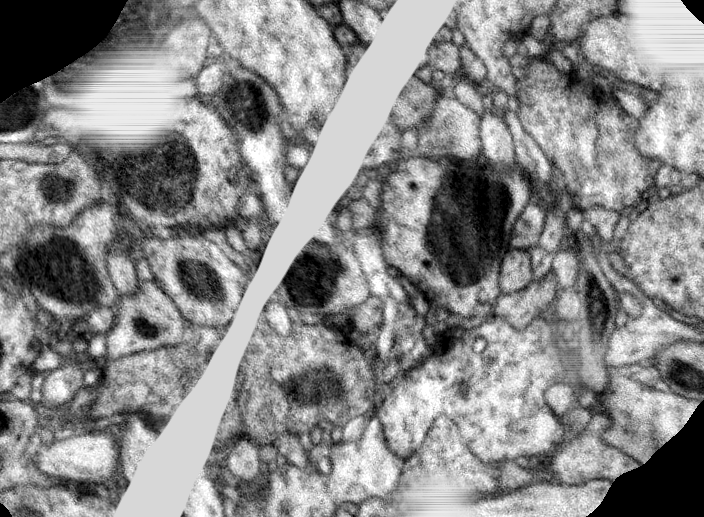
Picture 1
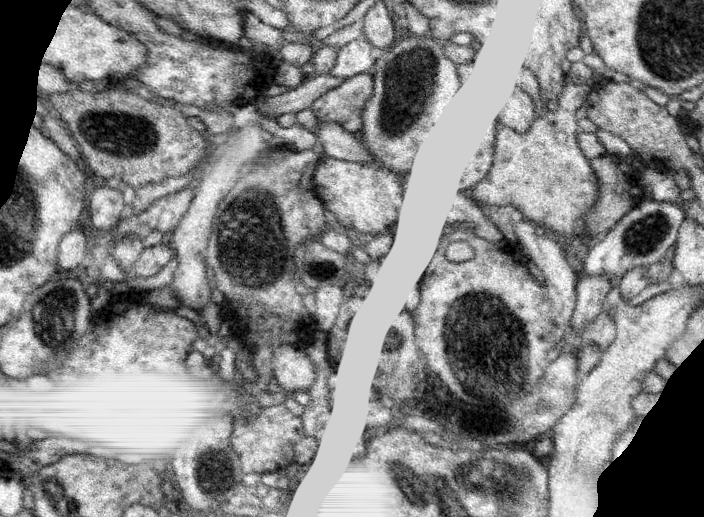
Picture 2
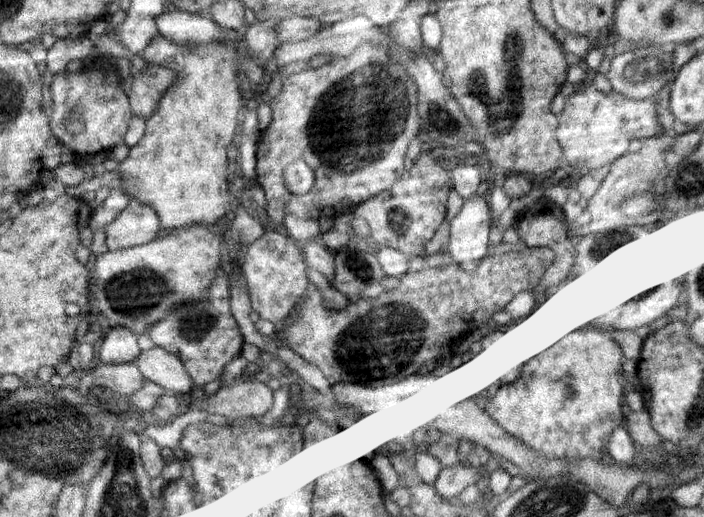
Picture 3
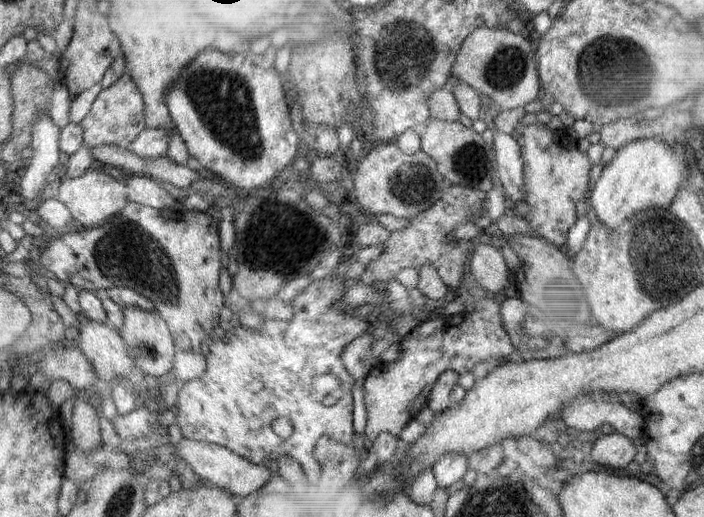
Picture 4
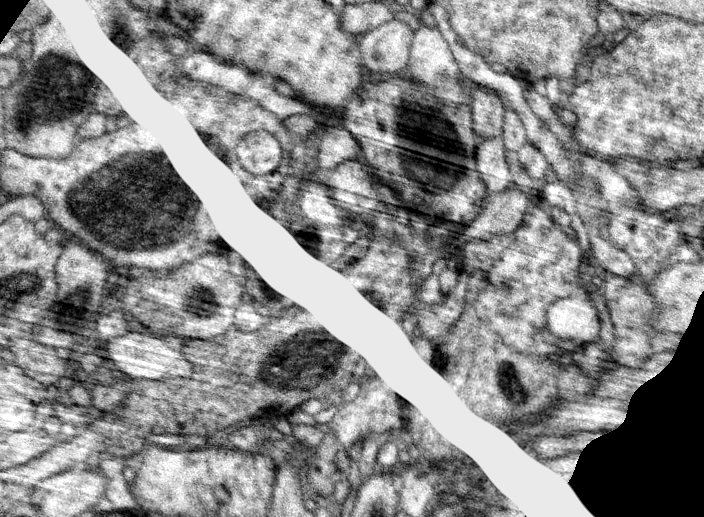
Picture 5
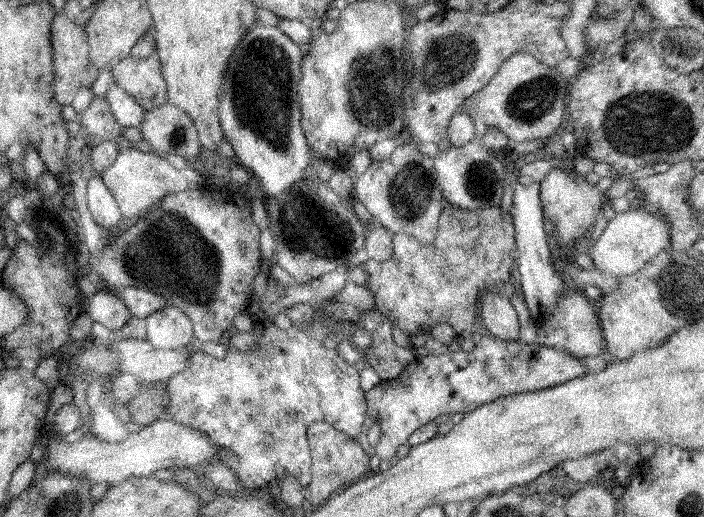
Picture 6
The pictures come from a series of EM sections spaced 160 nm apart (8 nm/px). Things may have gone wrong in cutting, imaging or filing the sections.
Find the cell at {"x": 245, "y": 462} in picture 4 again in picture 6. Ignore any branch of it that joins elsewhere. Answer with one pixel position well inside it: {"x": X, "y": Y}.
{"x": 163, "y": 446}

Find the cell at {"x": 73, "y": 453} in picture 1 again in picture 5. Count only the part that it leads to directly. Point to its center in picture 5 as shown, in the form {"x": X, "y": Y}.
{"x": 169, "y": 482}

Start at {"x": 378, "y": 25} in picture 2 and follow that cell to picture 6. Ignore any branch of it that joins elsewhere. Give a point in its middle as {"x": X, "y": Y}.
{"x": 142, "y": 303}

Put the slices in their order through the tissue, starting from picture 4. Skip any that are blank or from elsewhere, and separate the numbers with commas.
4, 6, 1, 5, 3, 2

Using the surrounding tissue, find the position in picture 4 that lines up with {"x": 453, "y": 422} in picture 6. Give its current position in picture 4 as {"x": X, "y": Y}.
{"x": 463, "y": 388}

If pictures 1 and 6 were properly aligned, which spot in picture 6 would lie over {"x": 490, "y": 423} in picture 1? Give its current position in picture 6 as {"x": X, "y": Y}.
{"x": 284, "y": 455}

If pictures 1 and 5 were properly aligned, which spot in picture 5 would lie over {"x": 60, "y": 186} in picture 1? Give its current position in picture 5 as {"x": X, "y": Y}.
{"x": 45, "y": 257}

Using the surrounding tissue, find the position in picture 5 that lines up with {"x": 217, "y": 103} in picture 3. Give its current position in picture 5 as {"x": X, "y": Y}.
{"x": 248, "y": 48}

